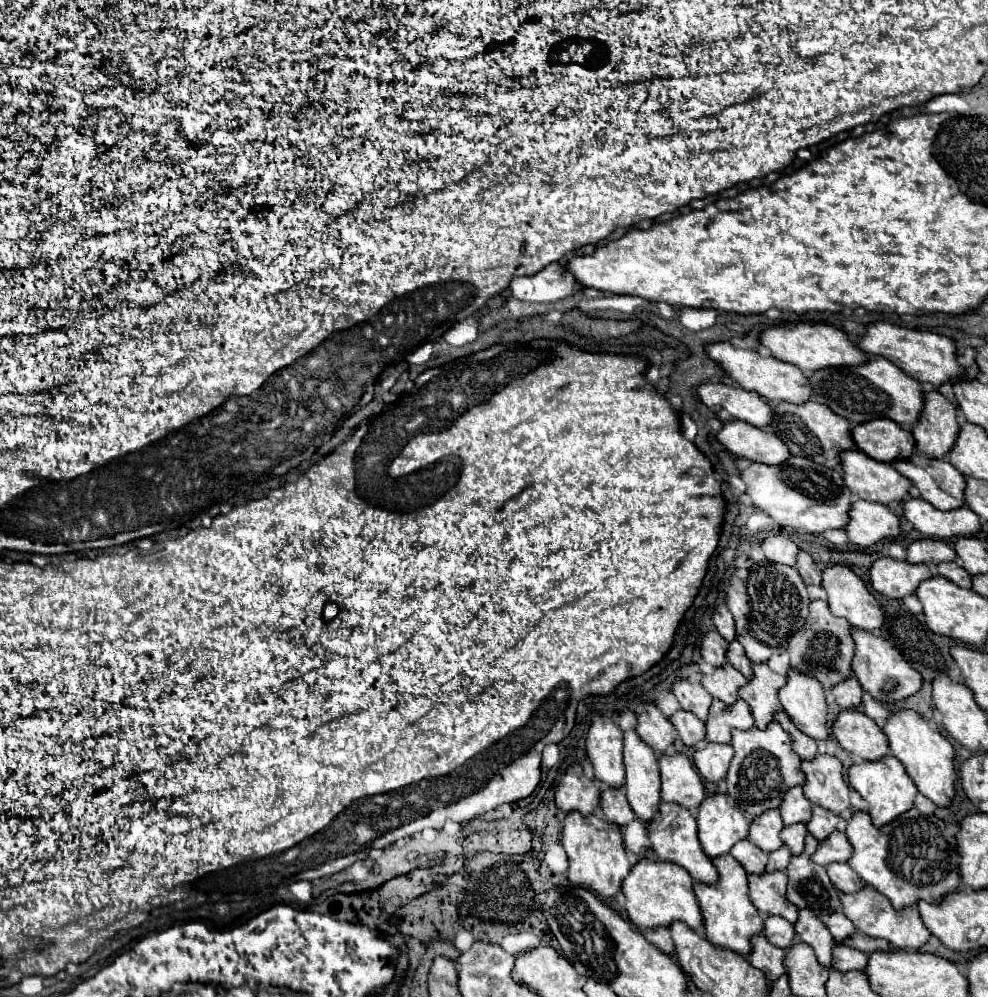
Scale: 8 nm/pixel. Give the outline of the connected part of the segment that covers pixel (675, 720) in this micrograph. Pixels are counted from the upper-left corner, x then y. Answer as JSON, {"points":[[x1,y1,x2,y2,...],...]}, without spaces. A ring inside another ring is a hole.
{"points":[[678,711,670,719,670,723,676,727,682,743,688,747,692,747,704,739,704,723,698,717,694,717,694,713,690,713,690,711]]}

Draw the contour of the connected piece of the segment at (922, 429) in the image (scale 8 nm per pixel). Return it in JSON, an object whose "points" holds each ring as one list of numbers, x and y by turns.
{"points":[[926,393,920,421,912,427,916,449,928,457,946,457,954,447,958,433,956,407,940,393]]}

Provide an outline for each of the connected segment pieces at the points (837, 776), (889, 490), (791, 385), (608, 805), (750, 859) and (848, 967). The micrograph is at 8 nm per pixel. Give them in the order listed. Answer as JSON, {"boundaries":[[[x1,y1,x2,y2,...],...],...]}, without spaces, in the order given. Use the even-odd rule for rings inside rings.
{"boundaries":[[[818,755,812,761,802,761,806,775,804,795,812,805,840,813,850,807,850,789,842,777,842,763,832,755]],[[844,451,842,469,846,487,860,499,888,505,890,501,902,501,912,481,900,475,892,463,880,463,862,451]],[[714,343,714,345,708,345,706,347,708,355,718,361,724,371,740,383,740,387,748,389,748,391,756,391,760,393,762,397,766,397,770,403,782,403,782,401,788,401,788,403,806,403,812,395,812,389,810,389,810,381,808,377,792,363,784,363,776,357,762,357,758,351,752,351,752,349,740,349,740,347,734,347,730,343]],[[606,789,602,791,602,799,600,799,600,807,604,811,606,821,614,823,614,825,628,825,634,819,634,813,626,801,624,789]],[[748,839,738,841,738,843,730,849,730,855,734,855,734,859,746,869,746,873,752,873,752,875,762,875,762,873,766,873,768,855,766,855,764,851,758,851,756,845,750,843]],[[840,945,840,947,834,947,832,949,832,965,834,969,838,971,864,971,866,965,868,965,868,953,864,951,858,951,858,949,852,949,852,947,846,947,846,945]]]}

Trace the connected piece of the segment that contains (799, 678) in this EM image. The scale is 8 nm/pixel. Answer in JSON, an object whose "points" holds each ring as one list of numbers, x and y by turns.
{"points":[[790,669,786,685,780,689,780,703,796,729,814,741,828,739,826,695,824,687,818,681]]}

